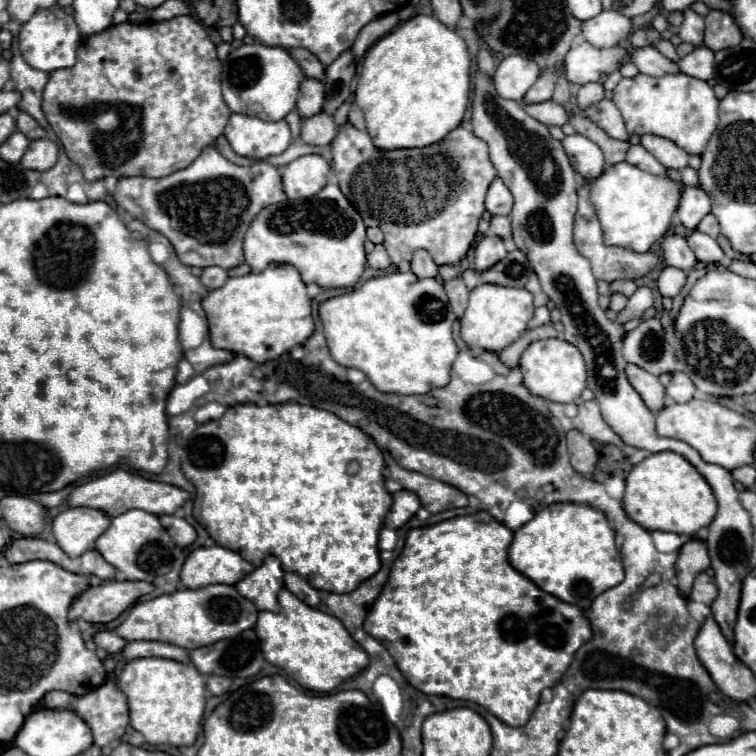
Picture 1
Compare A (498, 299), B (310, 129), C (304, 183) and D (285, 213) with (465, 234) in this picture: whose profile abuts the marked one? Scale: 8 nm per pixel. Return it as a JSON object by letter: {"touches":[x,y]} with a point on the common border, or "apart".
{"A":"apart","B":{"touches":[333,137]},"C":{"touches":[331,169]},"D":{"touches":[351,204]}}

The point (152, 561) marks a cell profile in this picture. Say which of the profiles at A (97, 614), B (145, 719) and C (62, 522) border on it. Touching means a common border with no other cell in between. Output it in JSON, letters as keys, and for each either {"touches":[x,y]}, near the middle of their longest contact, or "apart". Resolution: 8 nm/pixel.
{"A":{"touches":[137,580]},"B":"apart","C":{"touches":[101,533]}}

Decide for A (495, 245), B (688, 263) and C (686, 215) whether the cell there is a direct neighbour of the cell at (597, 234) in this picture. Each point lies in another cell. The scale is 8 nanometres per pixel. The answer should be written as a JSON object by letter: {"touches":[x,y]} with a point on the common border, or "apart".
{"A":"apart","B":{"touches":[661,256]},"C":"apart"}

